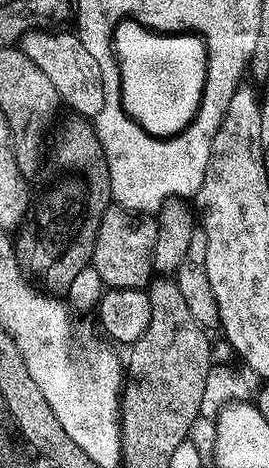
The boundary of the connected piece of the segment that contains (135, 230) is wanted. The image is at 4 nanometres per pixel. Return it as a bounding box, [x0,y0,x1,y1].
[90,206,158,289]

